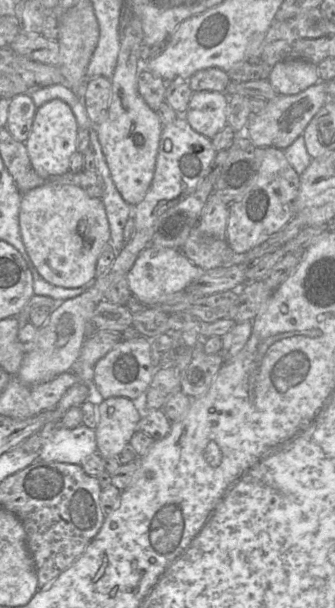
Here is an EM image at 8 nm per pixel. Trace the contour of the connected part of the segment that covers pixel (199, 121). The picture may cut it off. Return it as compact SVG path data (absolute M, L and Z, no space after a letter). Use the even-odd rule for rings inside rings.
M216 91L193 92L184 119L197 133L212 139L227 125L228 96Z

